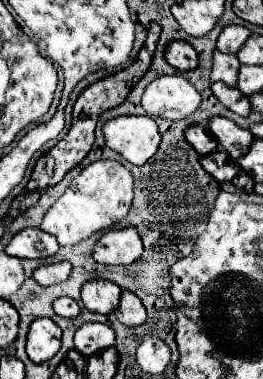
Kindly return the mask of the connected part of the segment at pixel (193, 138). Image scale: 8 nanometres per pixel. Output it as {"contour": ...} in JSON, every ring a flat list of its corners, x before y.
{"contour":[[188,126,186,130,184,130,184,136,186,136,186,140,188,140,188,144,200,154,200,156,204,156,204,154,208,154,208,152,212,152,218,144,216,144,216,140,214,140,214,136,210,136,210,132,204,128,204,126]]}

